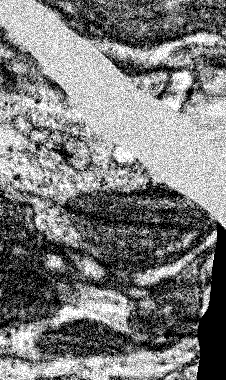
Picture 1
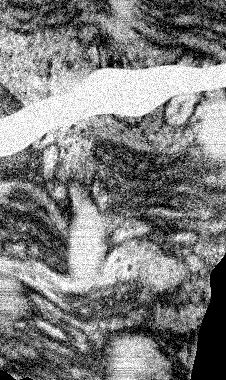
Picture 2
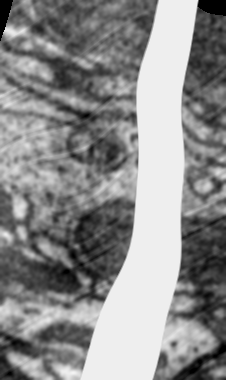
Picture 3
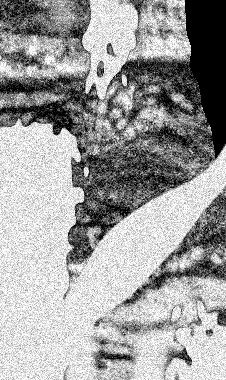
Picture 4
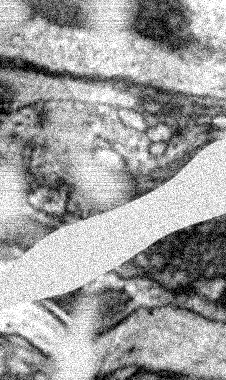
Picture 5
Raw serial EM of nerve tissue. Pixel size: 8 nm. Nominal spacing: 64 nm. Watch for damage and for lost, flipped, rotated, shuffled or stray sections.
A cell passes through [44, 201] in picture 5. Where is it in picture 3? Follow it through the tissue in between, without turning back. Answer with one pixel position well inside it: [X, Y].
[52, 250]

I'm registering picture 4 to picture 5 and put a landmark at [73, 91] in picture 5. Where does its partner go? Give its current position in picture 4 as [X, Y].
[38, 98]

